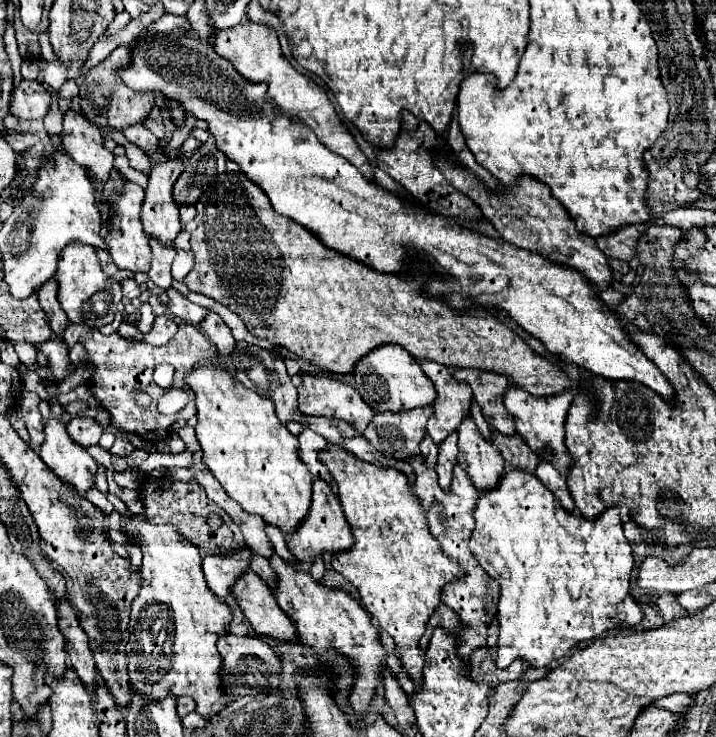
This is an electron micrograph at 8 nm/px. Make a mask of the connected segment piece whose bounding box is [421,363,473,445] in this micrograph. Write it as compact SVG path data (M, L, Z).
M423 363L421 369L437 389L437 403L433 417L427 423L427 433L435 445L441 445L451 433L457 433L461 421L469 415L473 395L465 383L453 379L447 367L439 363Z

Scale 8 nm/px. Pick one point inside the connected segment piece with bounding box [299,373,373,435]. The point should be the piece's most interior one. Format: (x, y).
(320, 396)

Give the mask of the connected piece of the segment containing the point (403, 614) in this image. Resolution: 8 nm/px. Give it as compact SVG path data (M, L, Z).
M329 445L321 461L337 481L339 501L355 537L353 551L333 555L331 565L359 591L365 611L377 619L377 625L395 639L403 669L421 689L425 653L419 641L429 617L441 605L443 587L463 579L465 569L447 557L429 533L423 507L411 493L405 473L365 463L339 445Z

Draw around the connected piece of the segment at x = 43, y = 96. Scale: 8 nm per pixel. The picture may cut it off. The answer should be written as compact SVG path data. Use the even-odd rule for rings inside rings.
M21 79L9 99L9 113L17 119L43 119L49 111L51 95L37 81Z

